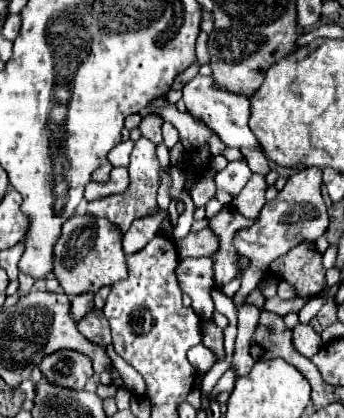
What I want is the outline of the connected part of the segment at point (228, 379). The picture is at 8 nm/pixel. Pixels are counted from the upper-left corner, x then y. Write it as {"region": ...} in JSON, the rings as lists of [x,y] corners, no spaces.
{"region":[[[226,371],[212,390],[211,401],[215,401],[222,391],[232,391],[232,387],[234,387],[234,371]]]}

